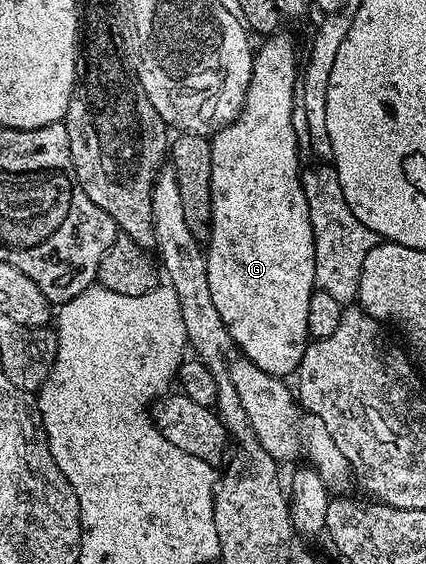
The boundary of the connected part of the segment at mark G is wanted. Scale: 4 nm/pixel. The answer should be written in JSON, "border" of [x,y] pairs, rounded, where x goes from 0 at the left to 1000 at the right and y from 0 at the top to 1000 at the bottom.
{"border":[[[653,55],[624,64],[610,82],[601,82],[589,119],[589,147],[580,154],[580,168],[570,176],[570,190],[556,209],[533,225],[498,238],[491,259],[495,261],[495,395],[486,440],[481,441],[481,465],[486,466],[486,502],[495,507],[495,530],[514,551],[514,566],[538,589],[538,603],[549,613],[566,617],[563,624],[599,644],[622,661],[643,665],[695,663],[697,647],[711,637],[711,622],[728,603],[725,592],[725,532],[739,521],[739,427],[730,385],[721,374],[721,349],[711,346],[707,330],[707,301],[711,285],[697,280],[697,229],[688,223],[688,200],[692,207],[692,160],[702,151],[702,101],[688,73],[676,57]]]}

